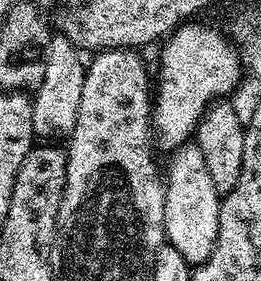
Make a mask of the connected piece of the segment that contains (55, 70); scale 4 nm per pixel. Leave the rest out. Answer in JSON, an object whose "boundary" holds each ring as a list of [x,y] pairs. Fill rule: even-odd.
{"boundary":[[[62,32],[50,39],[46,53],[46,71],[42,84],[34,92],[31,124],[33,135],[42,140],[60,140],[71,135],[76,127],[77,112],[81,106],[82,84],[85,83],[85,63],[81,62],[79,51]],[[42,137],[42,138],[40,138]]]}

